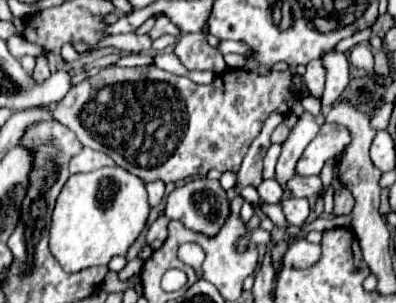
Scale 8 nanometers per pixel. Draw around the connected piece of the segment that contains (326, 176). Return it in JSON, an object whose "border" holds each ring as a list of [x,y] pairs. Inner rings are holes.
{"border":[[[330,159],[325,164],[323,170],[321,170],[321,174],[319,174],[319,178],[321,178],[321,182],[323,182],[323,190],[321,190],[321,196],[325,196],[325,192],[327,192],[329,184],[331,184],[331,180],[334,179],[335,168],[336,160]]]}

